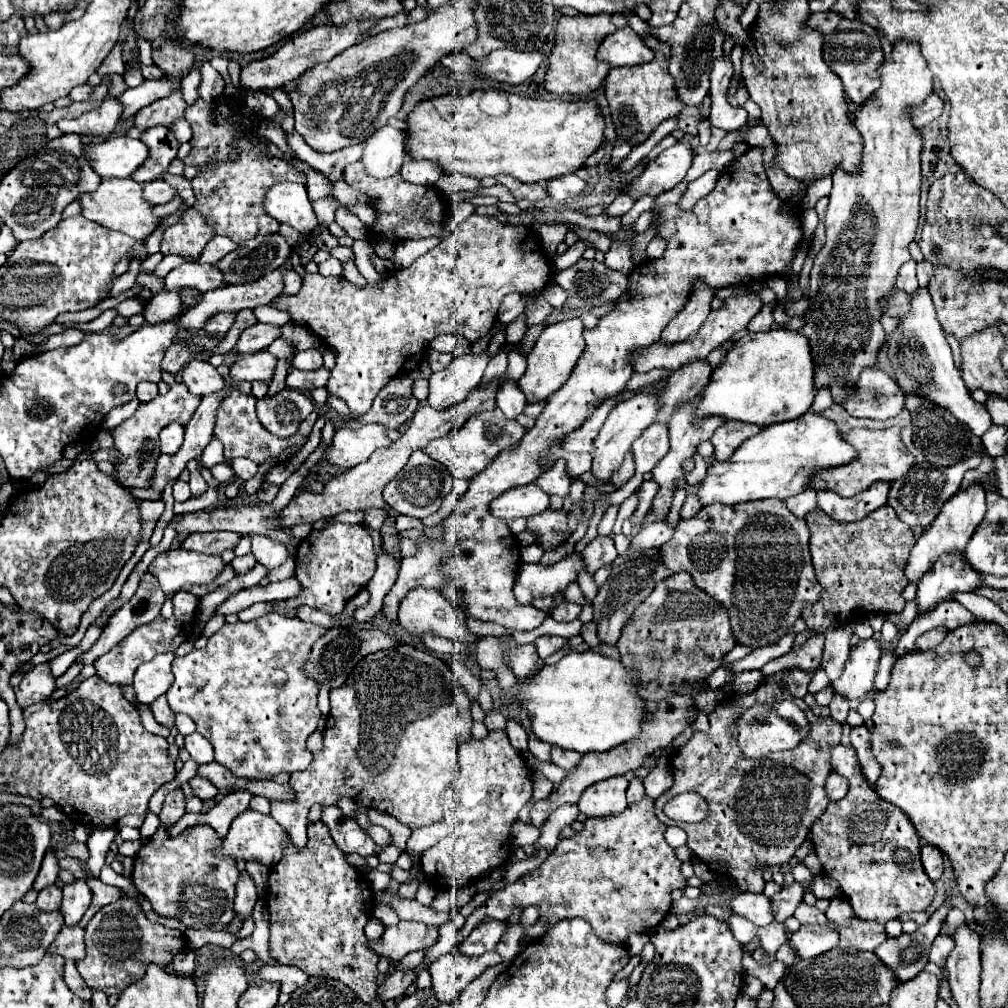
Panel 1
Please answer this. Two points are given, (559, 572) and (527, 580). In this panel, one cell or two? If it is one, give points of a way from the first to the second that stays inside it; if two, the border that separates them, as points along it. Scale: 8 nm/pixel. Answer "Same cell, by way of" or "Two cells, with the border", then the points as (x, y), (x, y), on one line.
Same cell, by way of (543, 578)

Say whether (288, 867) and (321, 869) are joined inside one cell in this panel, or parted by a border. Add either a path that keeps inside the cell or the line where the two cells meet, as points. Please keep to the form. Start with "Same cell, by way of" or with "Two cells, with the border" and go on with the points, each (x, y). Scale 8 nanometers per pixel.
Same cell, by way of (304, 865)

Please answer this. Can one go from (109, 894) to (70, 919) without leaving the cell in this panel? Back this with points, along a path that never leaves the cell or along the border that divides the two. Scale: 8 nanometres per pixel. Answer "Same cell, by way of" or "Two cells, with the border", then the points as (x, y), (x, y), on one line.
Two cells, with the border (79, 925), (84, 913), (86, 913), (92, 902), (92, 892), (89, 890), (87, 880)

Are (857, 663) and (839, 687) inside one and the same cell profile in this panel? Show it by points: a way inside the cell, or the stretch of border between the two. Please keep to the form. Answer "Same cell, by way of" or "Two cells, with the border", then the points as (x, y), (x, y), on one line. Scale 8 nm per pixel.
Same cell, by way of (849, 676)

